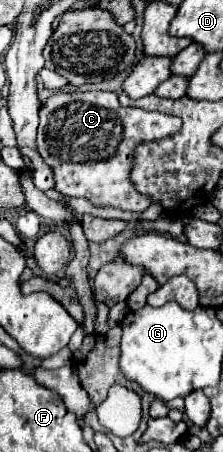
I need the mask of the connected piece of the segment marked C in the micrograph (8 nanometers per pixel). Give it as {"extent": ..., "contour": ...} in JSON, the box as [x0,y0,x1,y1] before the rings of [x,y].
{"extent":[36,91,182,213],"contour":[[[74,91],[74,93],[56,93],[46,101],[44,107],[40,107],[40,127],[38,127],[36,143],[44,161],[52,165],[58,193],[66,197],[84,197],[96,207],[114,207],[120,211],[142,213],[150,205],[150,199],[134,191],[134,185],[130,181],[132,155],[128,155],[128,151],[134,151],[134,147],[142,141],[154,141],[154,139],[174,135],[180,131],[180,127],[182,127],[182,121],[178,117],[152,113],[138,107],[122,107],[118,103],[116,93]]]}

